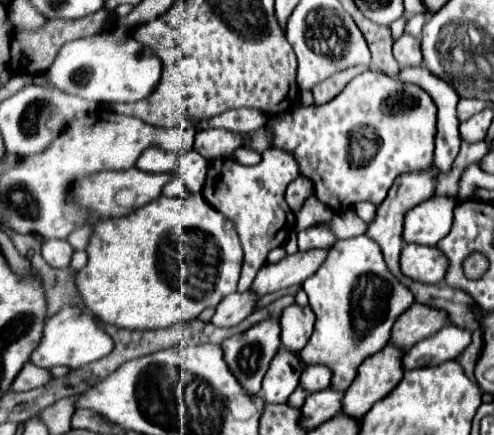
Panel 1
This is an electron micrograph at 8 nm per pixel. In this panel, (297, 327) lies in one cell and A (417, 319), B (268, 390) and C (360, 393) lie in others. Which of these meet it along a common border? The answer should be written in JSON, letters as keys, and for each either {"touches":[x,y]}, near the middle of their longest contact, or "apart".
{"A":"apart","B":{"touches":[289,349]},"C":"apart"}

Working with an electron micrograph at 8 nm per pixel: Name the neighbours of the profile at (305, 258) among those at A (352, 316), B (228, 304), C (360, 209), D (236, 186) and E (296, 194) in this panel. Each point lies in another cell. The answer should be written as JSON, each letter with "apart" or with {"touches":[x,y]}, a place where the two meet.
{"A":{"touches":[318,268]},"B":{"touches":[256,291]},"C":"apart","D":{"touches":[256,274]},"E":"apart"}

